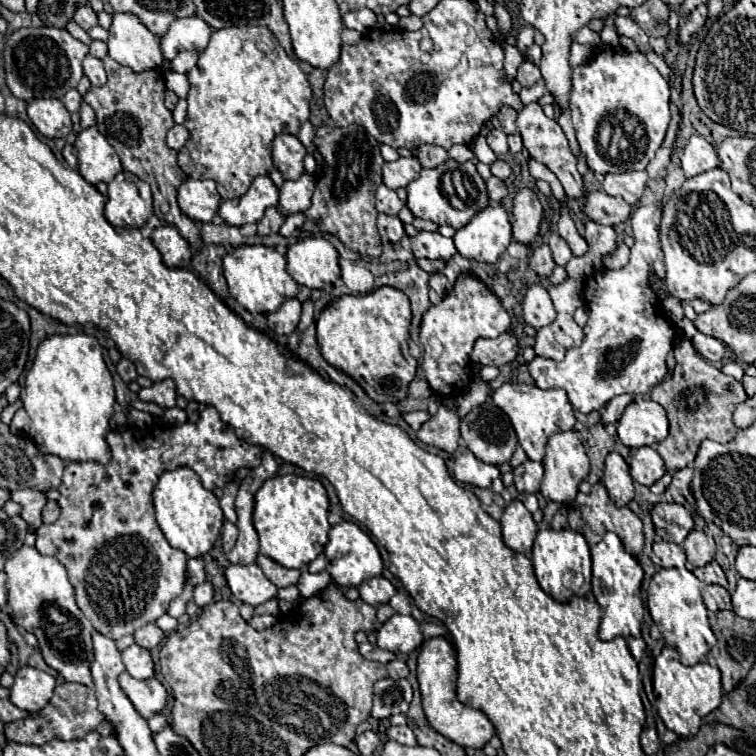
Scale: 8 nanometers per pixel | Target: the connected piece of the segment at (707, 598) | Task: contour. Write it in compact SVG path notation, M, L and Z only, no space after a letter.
M706 586L702 592L704 604L709 612L718 612L720 610L732 610L730 594L722 586Z

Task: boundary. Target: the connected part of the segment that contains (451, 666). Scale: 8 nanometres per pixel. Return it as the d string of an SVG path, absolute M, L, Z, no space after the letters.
M428 638L418 654L418 682L422 708L430 726L464 748L482 748L494 734L494 726L482 710L456 700L456 650L448 638Z

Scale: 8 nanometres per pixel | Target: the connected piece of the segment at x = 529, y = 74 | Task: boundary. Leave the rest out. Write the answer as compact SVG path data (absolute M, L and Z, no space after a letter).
M524 60L522 66L518 68L518 78L516 78L516 80L520 82L522 88L530 88L530 86L534 86L534 84L540 80L540 70L538 70L538 66L534 66L532 62Z

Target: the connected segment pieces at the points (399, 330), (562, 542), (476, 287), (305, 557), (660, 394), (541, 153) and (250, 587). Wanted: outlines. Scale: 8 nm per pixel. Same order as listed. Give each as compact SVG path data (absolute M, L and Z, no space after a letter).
M382 286L366 296L340 296L330 302L316 320L316 338L326 362L350 374L374 402L400 402L416 374L416 360L406 354L410 320L406 294Z
M568 528L538 530L532 546L532 564L538 574L538 582L546 594L564 602L572 594L578 594L582 588L582 596L590 594L590 578L592 578L592 562L590 562L590 546L586 538Z
M462 272L440 304L430 306L420 322L420 344L424 348L422 368L430 388L442 398L460 396L472 380L470 350L478 338L496 338L510 328L510 316L496 292L474 272Z
M286 474L264 482L256 494L254 528L260 536L260 552L286 568L306 568L316 556L324 552L328 542L328 494L320 480Z
M682 338L674 346L676 368L672 378L668 376L652 390L652 400L658 402L670 418L670 434L658 444L658 454L662 456L668 470L678 470L692 466L702 440L714 440L726 444L734 438L736 426L732 424L732 412L738 402L746 402L746 392L740 382L726 376L720 368L706 362L692 342Z
M532 102L532 104L526 104L518 112L516 124L518 124L518 130L522 134L524 148L530 152L530 156L538 162L544 162L558 176L558 180L562 182L564 192L566 192L568 198L580 198L582 196L582 176L576 170L576 156L572 154L572 150L568 146L568 140L566 140L562 128L558 126L558 122L548 118L542 112L542 106L538 102Z
M230 564L224 574L232 594L250 606L258 606L276 596L278 588L262 574L256 564Z

